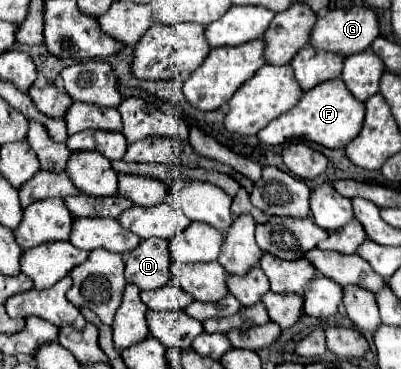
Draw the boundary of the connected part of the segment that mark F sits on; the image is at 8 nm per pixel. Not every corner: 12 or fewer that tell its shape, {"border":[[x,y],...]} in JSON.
{"border":[[341,79],[319,83],[263,127],[267,145],[341,149],[365,103]]}

